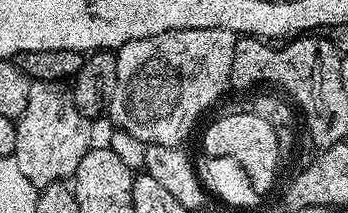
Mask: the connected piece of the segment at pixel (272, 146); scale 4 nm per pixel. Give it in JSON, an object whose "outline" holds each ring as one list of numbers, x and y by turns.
{"outline":[[254,110,235,111,215,119,203,131,203,155,209,157,231,157,245,169,246,176,252,181,254,189,266,196,275,183,275,170,281,163,278,153,276,128,255,115]]}

